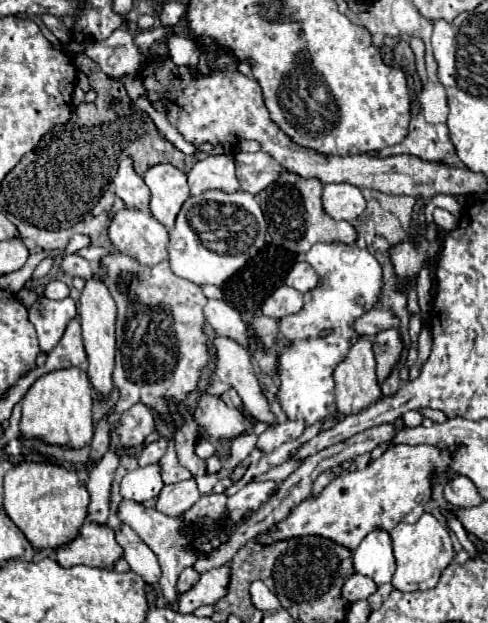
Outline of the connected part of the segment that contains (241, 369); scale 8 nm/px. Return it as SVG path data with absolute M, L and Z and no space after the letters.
M216 337L214 349L216 349L216 379L228 383L240 395L244 413L250 419L274 427L276 417L252 367L250 353L228 337Z

